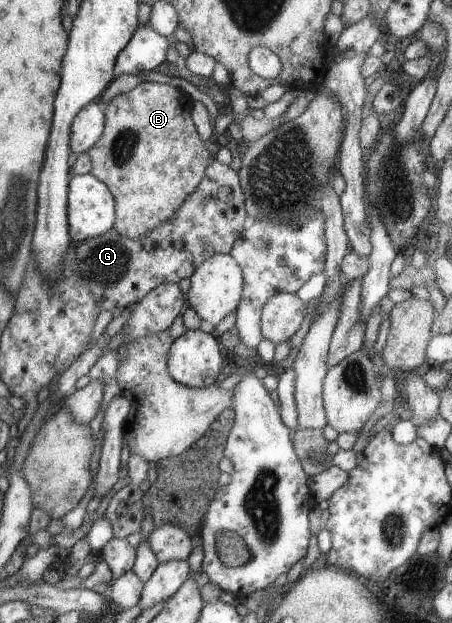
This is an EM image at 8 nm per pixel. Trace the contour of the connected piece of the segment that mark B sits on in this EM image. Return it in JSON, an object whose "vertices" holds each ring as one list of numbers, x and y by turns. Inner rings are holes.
{"vertices":[[141,82,125,93,118,93,103,109,102,135,87,149,91,161,89,171,110,190,114,200,113,228,126,237,142,237,160,223,170,219,174,211,204,175,204,169,213,158,214,149,202,143,191,118,193,102,180,88,158,82]]}

